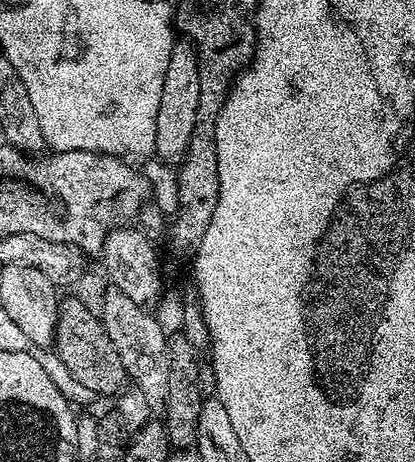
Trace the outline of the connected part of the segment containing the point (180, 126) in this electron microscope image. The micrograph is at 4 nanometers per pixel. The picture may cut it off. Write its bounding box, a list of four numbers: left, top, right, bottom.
[154,41,201,164]

